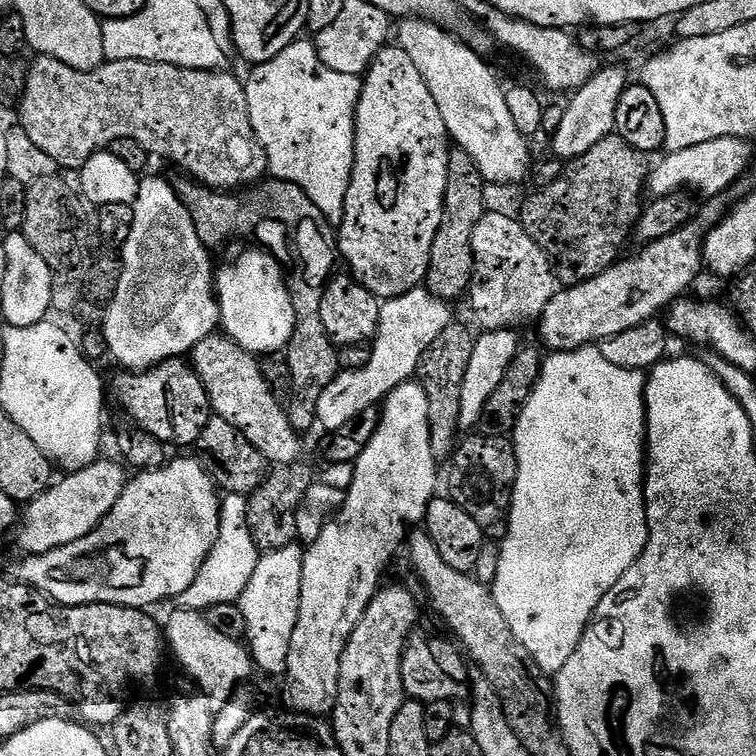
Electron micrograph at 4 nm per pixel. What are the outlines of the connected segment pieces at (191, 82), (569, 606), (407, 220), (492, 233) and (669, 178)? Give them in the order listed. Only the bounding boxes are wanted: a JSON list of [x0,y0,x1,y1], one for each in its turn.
[[18,55,268,192],[490,346,648,674],[338,46,450,301],[468,211,558,331],[647,136,754,198]]

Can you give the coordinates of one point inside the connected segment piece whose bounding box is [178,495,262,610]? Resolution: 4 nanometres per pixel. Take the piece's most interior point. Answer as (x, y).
(222, 578)

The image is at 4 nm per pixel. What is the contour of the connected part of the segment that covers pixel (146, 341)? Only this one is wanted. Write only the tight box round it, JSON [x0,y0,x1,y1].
[103,175,220,370]

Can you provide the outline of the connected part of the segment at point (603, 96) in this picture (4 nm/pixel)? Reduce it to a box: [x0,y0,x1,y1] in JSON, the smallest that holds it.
[550,66,630,162]

